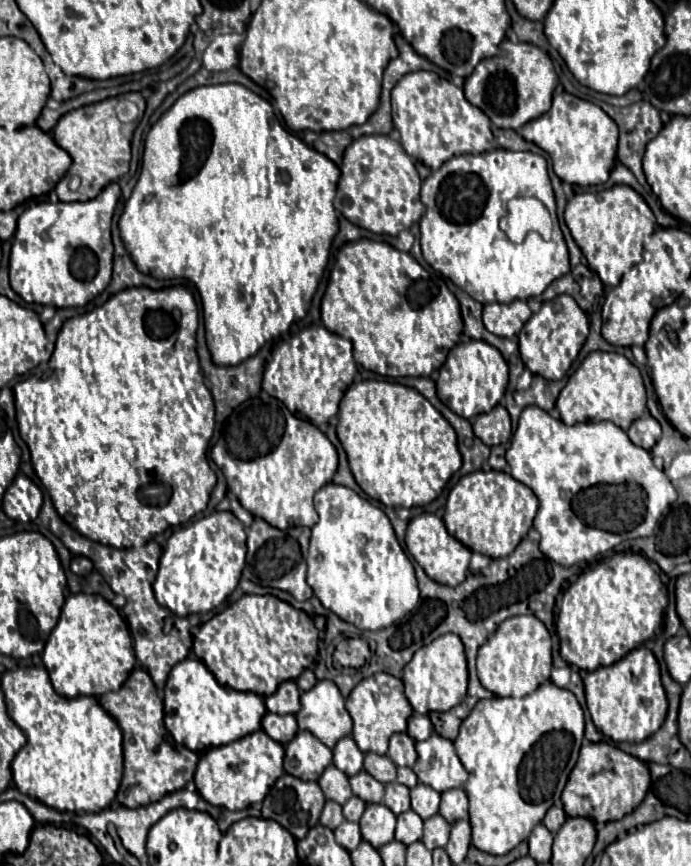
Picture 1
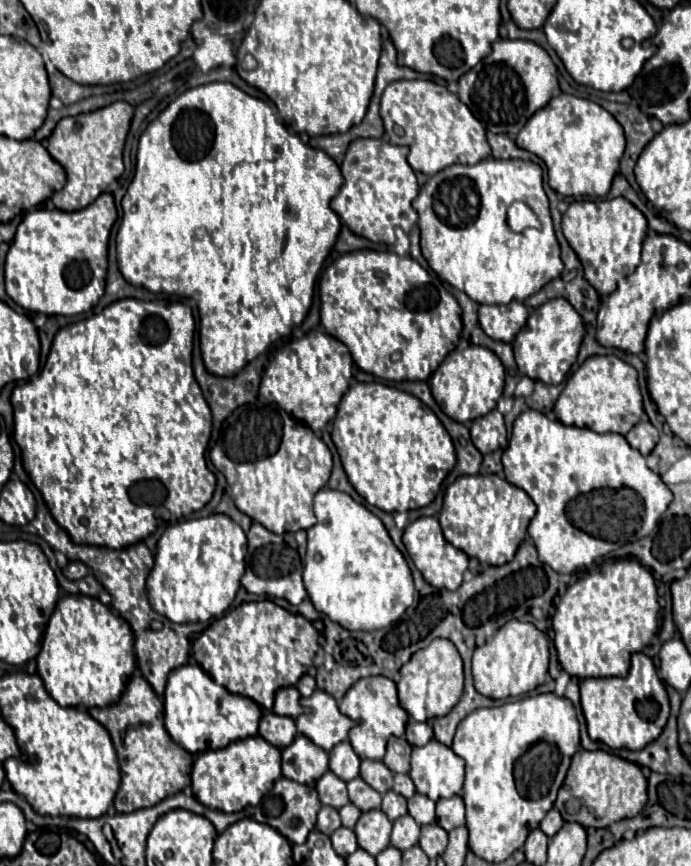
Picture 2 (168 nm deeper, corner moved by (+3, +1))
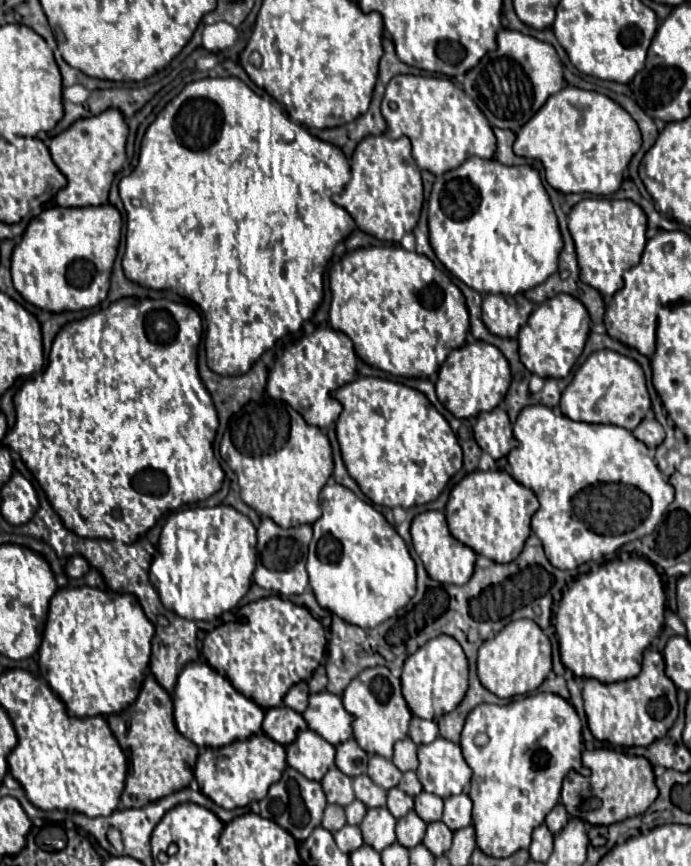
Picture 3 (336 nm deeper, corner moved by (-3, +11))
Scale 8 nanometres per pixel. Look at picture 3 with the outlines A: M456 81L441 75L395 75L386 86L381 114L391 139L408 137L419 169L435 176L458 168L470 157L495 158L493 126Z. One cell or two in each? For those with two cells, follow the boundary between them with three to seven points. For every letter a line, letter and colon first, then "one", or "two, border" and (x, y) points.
A: one

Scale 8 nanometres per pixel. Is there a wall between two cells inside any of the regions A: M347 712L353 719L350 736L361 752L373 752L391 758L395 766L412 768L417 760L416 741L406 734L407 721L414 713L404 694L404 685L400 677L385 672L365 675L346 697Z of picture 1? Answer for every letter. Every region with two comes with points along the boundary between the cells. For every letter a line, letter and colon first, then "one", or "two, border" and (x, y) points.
A: two, border (405, 732), (397, 732), (388, 740), (386, 754)

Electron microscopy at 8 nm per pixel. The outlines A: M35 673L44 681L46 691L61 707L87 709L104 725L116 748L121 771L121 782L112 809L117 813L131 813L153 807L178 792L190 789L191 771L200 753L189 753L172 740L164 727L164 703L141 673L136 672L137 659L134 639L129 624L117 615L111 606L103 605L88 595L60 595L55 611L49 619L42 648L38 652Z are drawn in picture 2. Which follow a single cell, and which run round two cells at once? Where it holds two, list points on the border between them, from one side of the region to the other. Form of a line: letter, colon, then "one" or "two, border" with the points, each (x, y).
A: two, border (136, 672), (130, 677), (118, 699), (105, 706), (92, 706), (87, 709)

